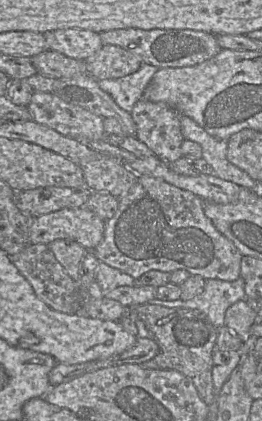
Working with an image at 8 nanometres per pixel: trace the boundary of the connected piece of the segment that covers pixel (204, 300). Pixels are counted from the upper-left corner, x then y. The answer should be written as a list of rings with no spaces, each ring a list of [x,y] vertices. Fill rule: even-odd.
[[[240,276],[235,281],[207,279],[201,294],[190,300],[160,300],[157,297],[149,304],[161,305],[168,308],[196,309],[203,312],[209,321],[216,327],[225,326],[227,309],[240,300],[245,300],[245,281]]]

